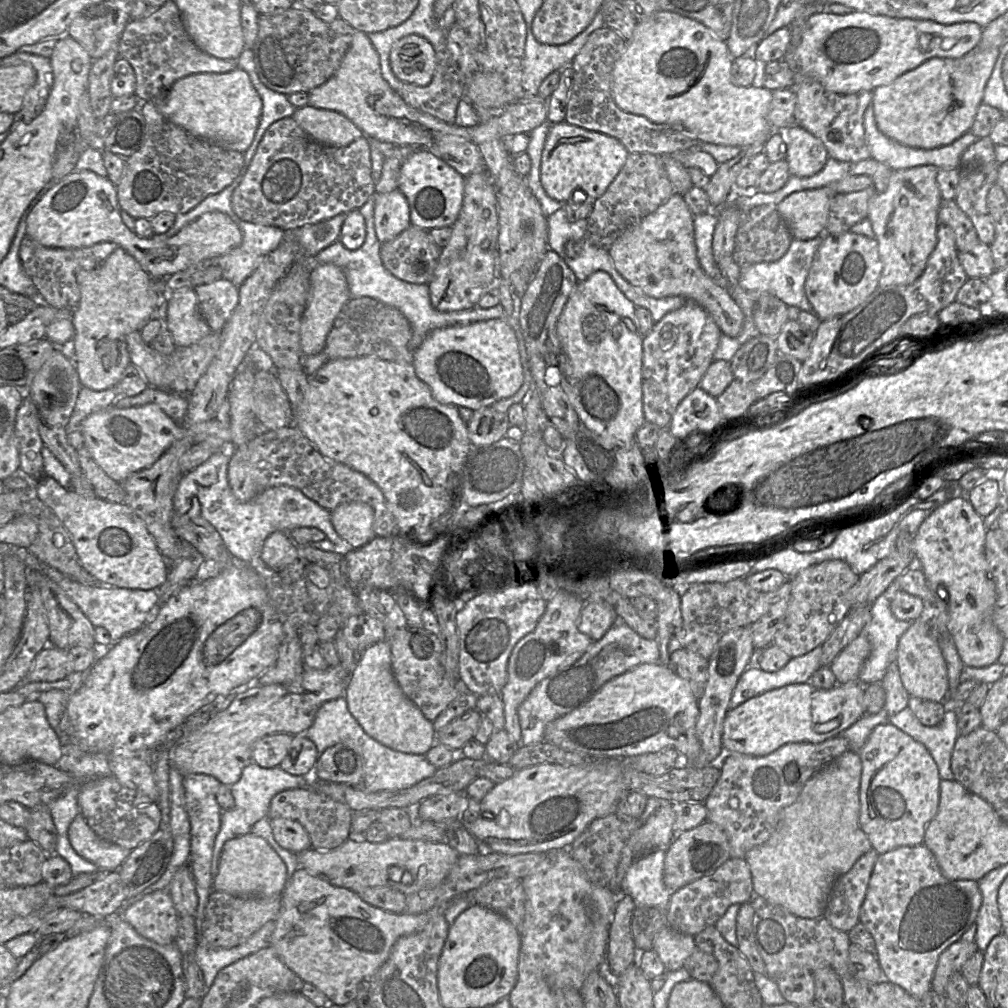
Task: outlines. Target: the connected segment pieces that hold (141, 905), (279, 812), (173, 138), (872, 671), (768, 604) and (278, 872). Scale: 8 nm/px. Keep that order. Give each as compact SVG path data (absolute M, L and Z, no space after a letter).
M168 890L146 895L128 907L122 917L142 937L160 945L175 941L179 915Z
M311 787L283 790L271 800L268 817L287 818L299 822L309 835L311 848L329 851L340 846L350 836L352 811L343 803L335 801Z
M153 101L140 102L138 108L146 121L146 136L140 149L125 159L124 173L117 186L122 210L134 219L151 219L161 212L187 213L236 179L244 164L244 153L195 137L169 121Z
M897 578L871 606L871 618L864 629L864 633L871 645L871 652L860 670L859 681L862 684L869 685L883 680L889 665L897 659L897 650L901 637L914 622L898 620L891 611L891 601L899 589L900 586Z
M744 578L725 583L699 583L680 593L684 648L710 658L720 639L734 628L745 627L752 634L755 650L762 650L772 644L773 638L782 626L791 595L791 581L786 581L773 592L760 592L751 588Z
M248 833L225 842L213 889L238 897L272 897L281 895L287 880L287 867L279 855L262 837Z

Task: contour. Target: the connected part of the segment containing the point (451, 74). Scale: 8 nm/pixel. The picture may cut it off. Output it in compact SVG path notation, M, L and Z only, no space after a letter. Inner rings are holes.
M445 33L445 43L441 44L440 50L436 52L436 69L431 82L426 86L418 86L406 82L400 81L400 96L403 100L411 107L434 116L448 124L455 122L457 107L461 99L466 98L466 76L460 70L458 64L454 60L452 54L446 46L446 33Z

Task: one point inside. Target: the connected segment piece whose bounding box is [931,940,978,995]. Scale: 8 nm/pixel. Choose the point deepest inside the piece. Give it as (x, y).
(952, 960)

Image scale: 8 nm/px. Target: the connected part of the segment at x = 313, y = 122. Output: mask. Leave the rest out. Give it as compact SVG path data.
M309 104L297 108L292 118L310 138L324 145L343 147L365 136L358 126L341 113Z

